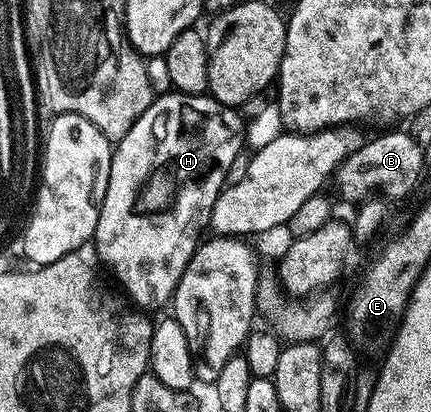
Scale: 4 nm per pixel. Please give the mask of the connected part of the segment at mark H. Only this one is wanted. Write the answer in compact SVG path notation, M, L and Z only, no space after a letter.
M173 89L157 94L146 113L134 121L126 137L115 144L94 244L101 261L124 286L123 294L137 308L153 313L159 307L167 308L171 304L178 281L202 242L204 227L206 231L211 224L214 201L218 201L228 183L230 165L241 156L244 127L245 120L240 118L237 108L220 103L211 94L184 94Z

